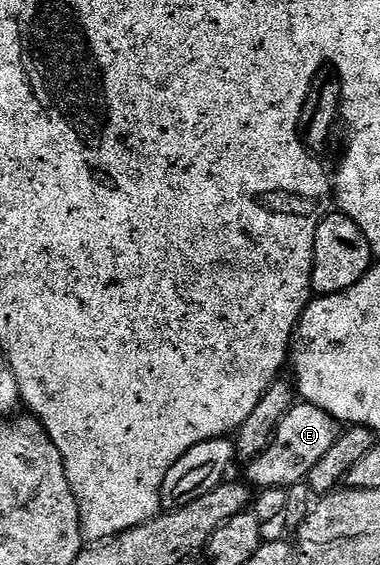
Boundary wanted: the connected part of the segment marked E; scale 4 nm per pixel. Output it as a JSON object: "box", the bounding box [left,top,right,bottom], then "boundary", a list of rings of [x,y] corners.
{"box":[245,401,340,491],"boundary":[[[299,401],[280,420],[268,448],[249,459],[245,481],[259,491],[289,488],[298,482],[305,482],[312,467],[332,449],[332,444],[336,444],[339,433],[340,423],[332,415],[310,402]]]}

